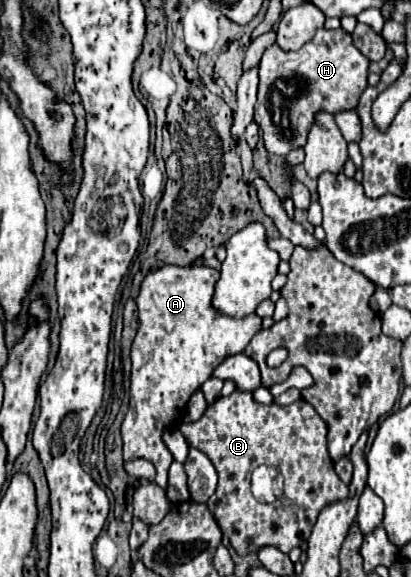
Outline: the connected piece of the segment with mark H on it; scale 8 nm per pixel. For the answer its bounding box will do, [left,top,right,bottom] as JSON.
[255,28,371,156]

